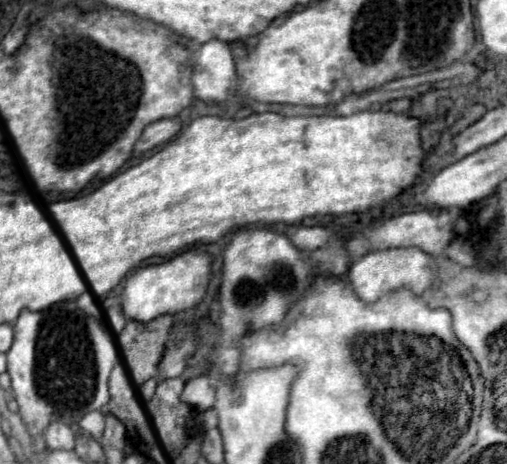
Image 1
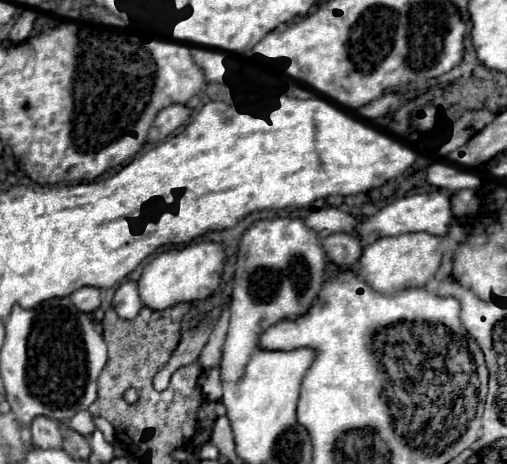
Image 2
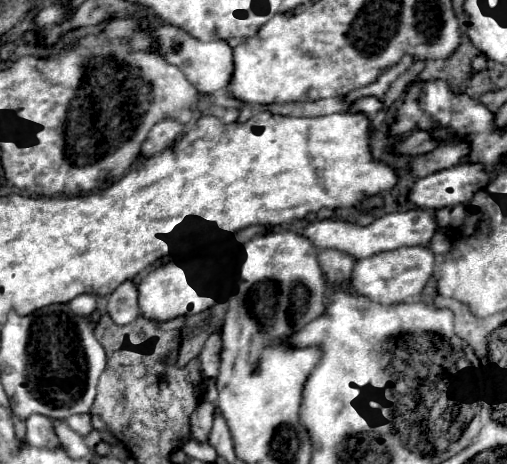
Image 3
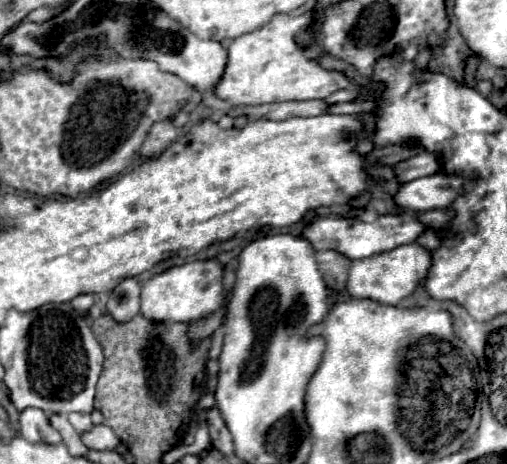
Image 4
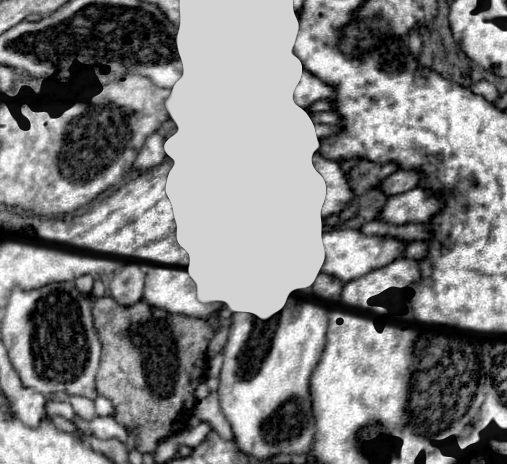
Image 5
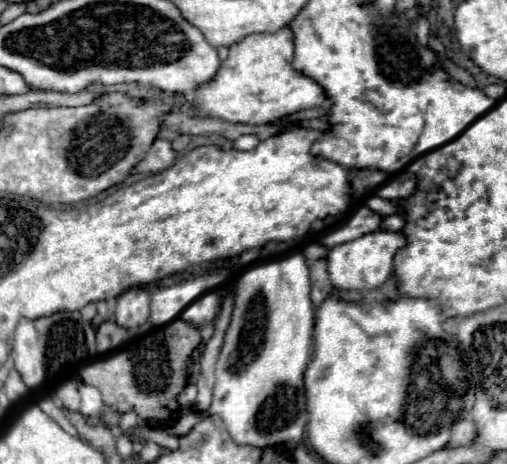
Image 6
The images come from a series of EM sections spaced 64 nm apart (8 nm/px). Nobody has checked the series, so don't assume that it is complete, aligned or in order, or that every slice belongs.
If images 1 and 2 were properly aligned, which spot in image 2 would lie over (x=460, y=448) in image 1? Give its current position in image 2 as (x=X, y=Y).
(x=467, y=442)

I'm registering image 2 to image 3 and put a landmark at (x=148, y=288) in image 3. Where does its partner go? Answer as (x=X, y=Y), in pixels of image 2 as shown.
(x=151, y=280)

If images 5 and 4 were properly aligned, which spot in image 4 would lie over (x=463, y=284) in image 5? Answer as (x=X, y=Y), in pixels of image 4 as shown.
(x=466, y=268)

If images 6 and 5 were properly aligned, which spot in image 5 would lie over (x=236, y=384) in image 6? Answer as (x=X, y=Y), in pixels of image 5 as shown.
(x=244, y=386)

